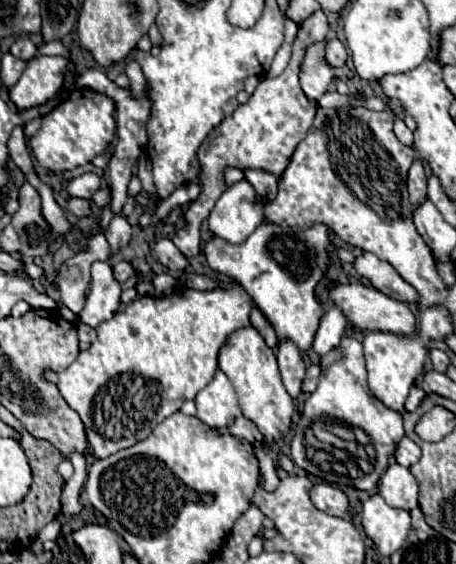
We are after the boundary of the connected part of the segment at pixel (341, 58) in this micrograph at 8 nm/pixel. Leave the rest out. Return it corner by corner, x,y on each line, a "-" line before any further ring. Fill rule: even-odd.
339,40
327,42
327,62
331,68
341,68
347,62
347,50

